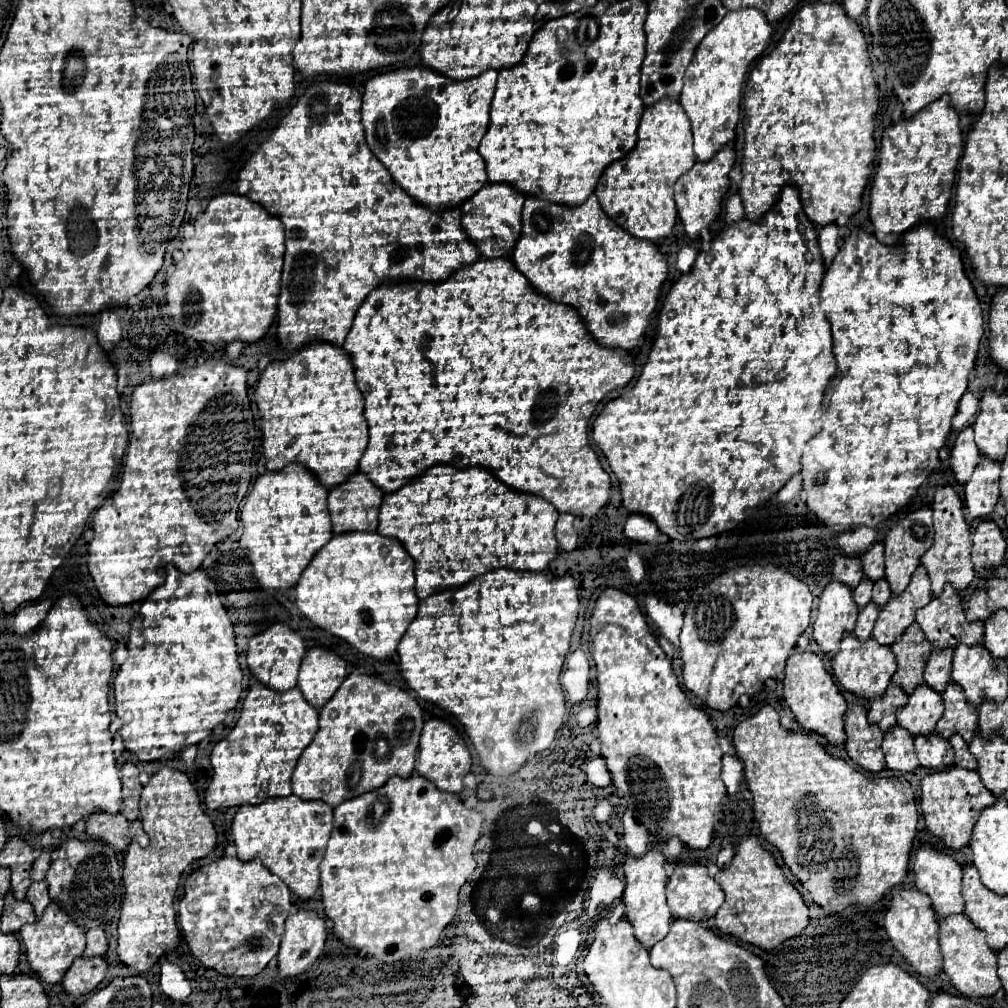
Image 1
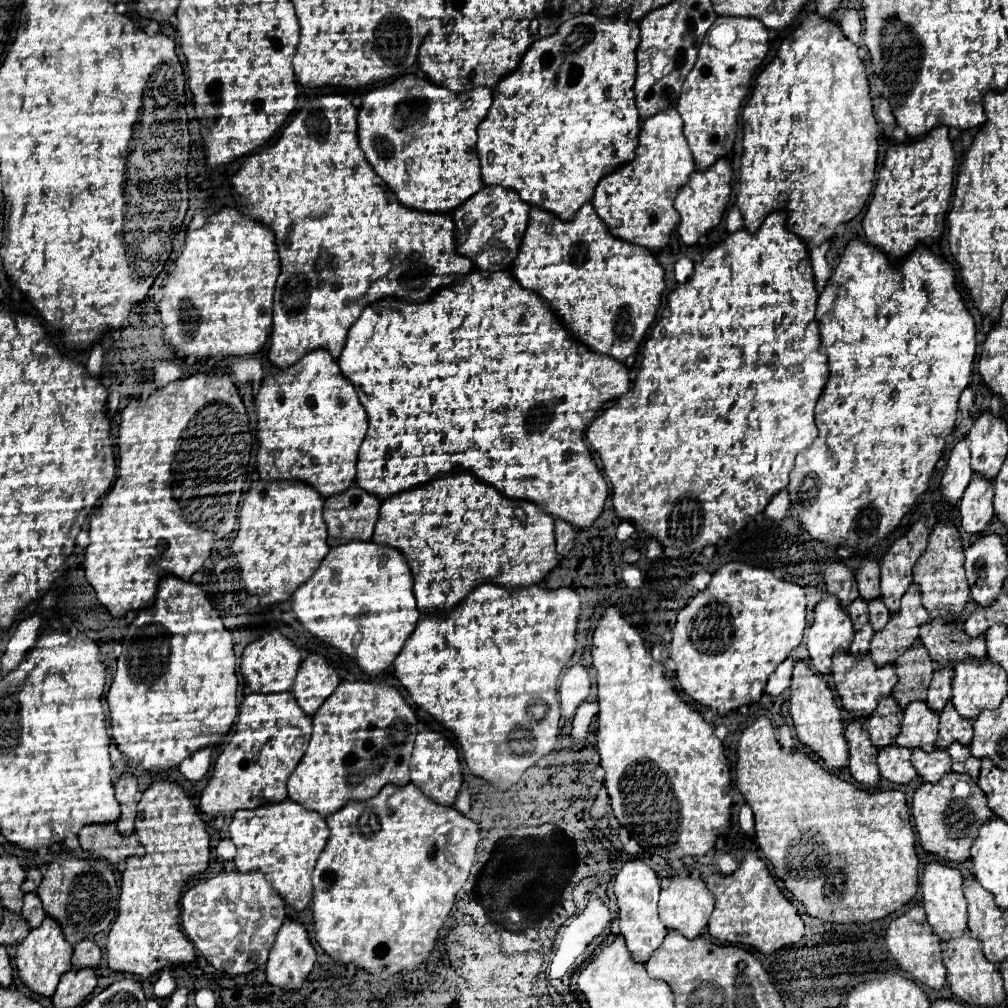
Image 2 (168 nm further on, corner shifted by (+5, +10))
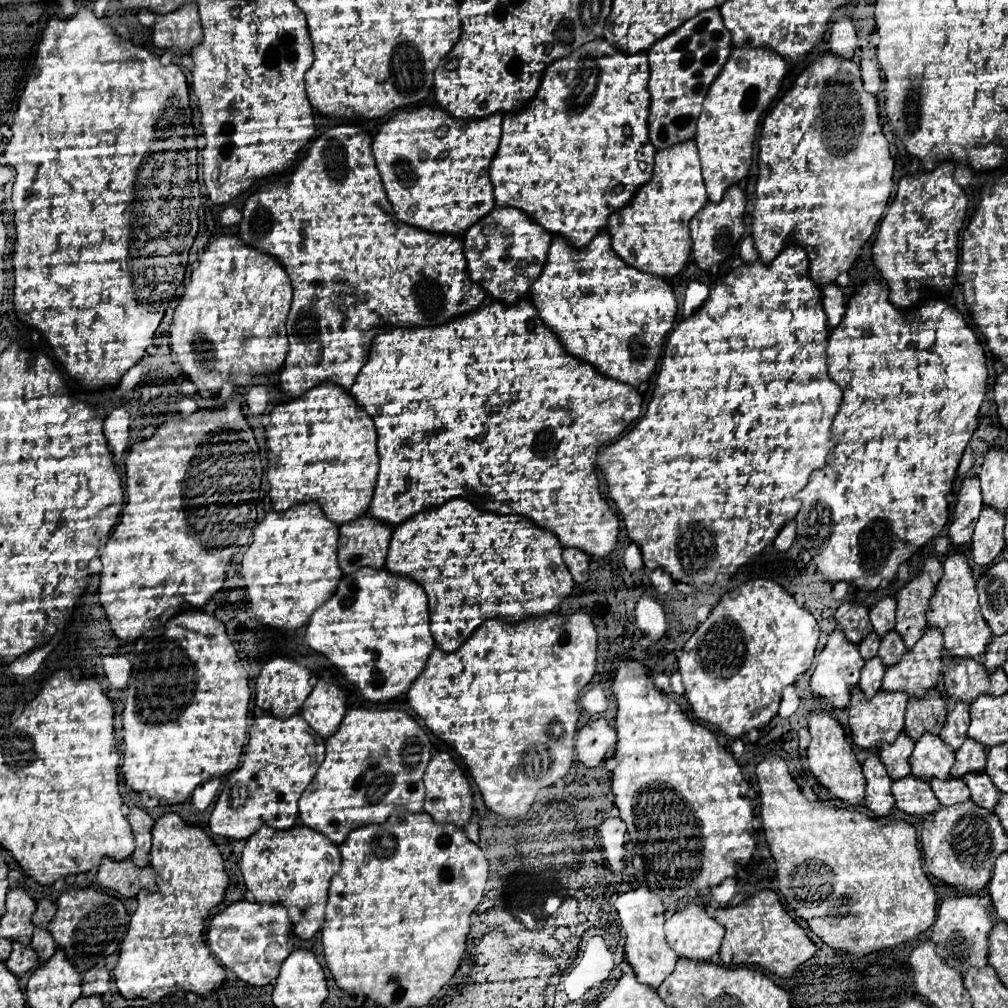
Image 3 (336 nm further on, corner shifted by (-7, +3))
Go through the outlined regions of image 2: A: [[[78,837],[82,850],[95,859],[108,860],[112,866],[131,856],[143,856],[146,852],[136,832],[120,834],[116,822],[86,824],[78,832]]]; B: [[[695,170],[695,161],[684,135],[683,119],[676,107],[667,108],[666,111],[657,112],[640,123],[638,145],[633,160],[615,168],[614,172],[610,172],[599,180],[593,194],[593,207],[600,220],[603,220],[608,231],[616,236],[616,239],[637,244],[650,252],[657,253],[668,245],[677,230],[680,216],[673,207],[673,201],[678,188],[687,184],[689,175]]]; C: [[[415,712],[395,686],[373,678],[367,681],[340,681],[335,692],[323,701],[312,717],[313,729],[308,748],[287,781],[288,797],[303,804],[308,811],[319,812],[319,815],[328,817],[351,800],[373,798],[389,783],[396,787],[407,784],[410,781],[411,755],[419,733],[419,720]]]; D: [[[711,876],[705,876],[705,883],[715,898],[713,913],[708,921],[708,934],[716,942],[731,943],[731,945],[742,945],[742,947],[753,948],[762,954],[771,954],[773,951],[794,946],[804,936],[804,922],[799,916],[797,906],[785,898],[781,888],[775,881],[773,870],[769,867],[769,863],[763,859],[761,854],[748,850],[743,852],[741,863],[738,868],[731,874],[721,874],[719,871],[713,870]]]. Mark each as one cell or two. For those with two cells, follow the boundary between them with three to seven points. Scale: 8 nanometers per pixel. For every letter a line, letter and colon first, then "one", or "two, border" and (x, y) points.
A: one
B: one
C: one
D: one

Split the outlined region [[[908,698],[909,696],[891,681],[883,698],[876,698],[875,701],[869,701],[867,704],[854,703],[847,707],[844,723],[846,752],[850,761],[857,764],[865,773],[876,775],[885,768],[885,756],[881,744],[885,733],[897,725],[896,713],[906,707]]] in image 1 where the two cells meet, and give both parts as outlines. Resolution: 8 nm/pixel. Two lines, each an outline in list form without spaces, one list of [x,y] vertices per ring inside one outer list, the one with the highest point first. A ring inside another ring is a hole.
[[[891,681],[883,698],[869,701],[867,707],[867,720],[869,725],[877,725],[881,733],[887,733],[897,725],[896,713],[908,704],[909,696],[901,691],[895,682]]]
[[[864,702],[847,707],[844,731],[846,752],[851,762],[871,775],[876,775],[885,768],[885,756],[881,747],[885,733],[881,733],[877,725],[869,725]]]

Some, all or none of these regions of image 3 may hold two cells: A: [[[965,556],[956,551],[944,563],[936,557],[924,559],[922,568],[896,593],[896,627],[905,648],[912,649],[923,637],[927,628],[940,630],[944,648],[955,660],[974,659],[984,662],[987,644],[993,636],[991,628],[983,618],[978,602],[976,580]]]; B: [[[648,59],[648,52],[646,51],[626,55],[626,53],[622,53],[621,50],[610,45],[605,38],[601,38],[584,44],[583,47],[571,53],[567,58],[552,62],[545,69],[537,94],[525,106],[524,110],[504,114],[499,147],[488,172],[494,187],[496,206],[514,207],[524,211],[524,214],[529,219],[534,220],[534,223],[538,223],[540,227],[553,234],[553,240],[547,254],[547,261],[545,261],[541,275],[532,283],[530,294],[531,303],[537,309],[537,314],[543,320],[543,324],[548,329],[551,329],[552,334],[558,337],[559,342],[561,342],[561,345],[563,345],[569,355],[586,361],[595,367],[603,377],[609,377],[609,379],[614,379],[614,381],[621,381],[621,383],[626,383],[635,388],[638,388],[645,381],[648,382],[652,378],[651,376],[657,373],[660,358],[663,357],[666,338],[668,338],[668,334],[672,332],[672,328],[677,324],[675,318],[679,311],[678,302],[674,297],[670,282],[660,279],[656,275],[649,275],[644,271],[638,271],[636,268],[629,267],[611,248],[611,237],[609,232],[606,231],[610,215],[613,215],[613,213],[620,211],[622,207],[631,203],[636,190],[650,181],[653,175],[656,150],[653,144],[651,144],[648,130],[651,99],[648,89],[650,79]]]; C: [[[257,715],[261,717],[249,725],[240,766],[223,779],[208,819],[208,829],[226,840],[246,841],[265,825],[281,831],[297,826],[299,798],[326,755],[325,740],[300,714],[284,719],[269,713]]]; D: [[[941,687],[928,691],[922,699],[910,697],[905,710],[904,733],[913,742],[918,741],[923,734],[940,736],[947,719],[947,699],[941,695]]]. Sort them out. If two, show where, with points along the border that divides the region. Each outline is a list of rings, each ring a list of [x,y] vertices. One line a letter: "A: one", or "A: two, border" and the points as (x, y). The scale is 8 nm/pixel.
A: two, border (943, 564), (942, 575), (929, 599), (925, 614), (928, 627)
B: two, border (605, 230), (602, 229), (585, 246), (579, 249), (573, 247), (562, 236), (553, 236)
C: one
D: one

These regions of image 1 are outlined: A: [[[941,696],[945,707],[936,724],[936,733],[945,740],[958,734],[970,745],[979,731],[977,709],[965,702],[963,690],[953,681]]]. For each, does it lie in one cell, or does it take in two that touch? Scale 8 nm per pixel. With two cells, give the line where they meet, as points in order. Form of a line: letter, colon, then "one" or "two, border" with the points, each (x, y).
A: one

